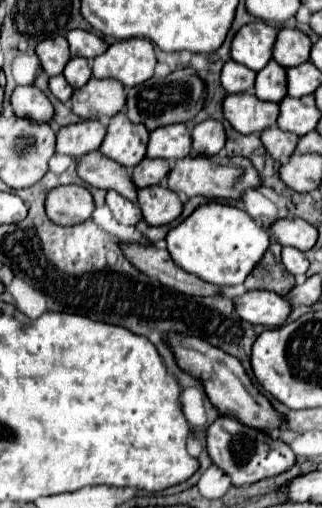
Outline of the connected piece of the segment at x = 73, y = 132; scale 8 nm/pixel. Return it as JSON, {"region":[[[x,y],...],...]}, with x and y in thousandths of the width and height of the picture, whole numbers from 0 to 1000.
{"region":[[[264,236],[196,248],[177,260],[177,299],[227,311],[258,311],[283,295],[307,295],[326,272],[326,248],[307,236]]]}

